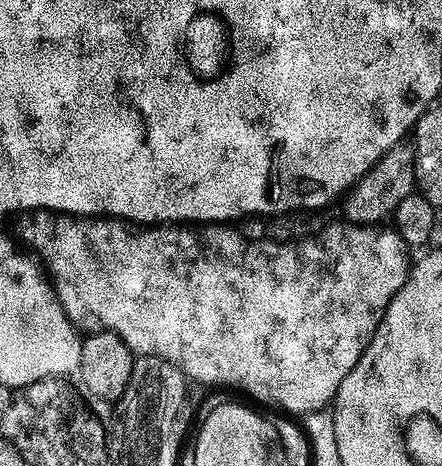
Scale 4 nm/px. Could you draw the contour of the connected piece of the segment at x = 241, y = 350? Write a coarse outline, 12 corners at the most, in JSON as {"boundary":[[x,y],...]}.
{"boundary":[[24,215],[76,329],[324,411],[413,263],[395,230]]}

